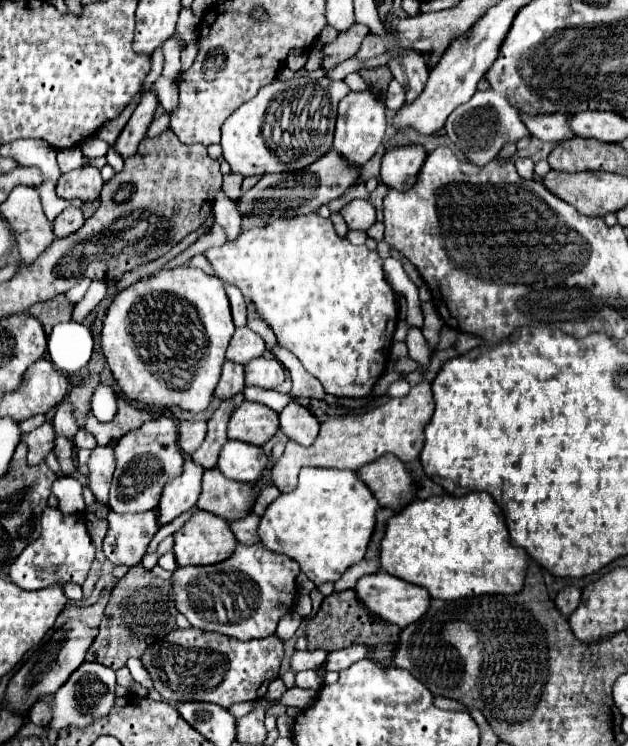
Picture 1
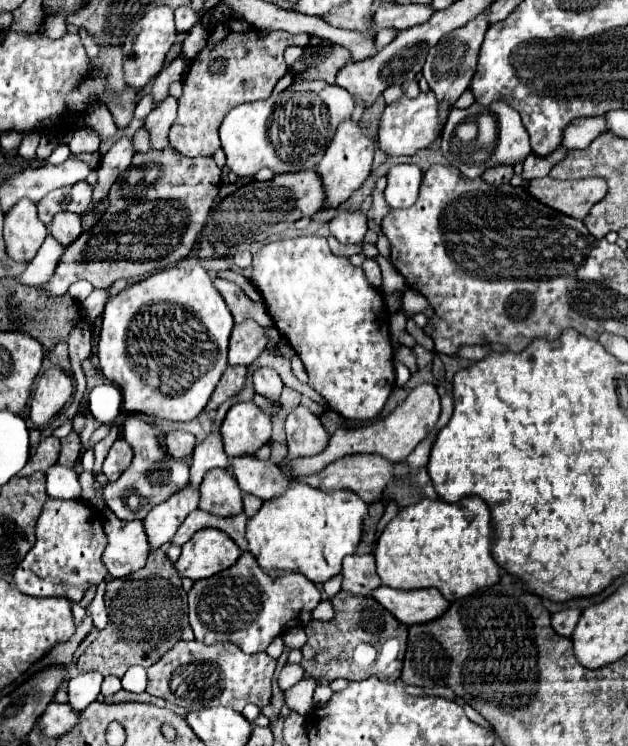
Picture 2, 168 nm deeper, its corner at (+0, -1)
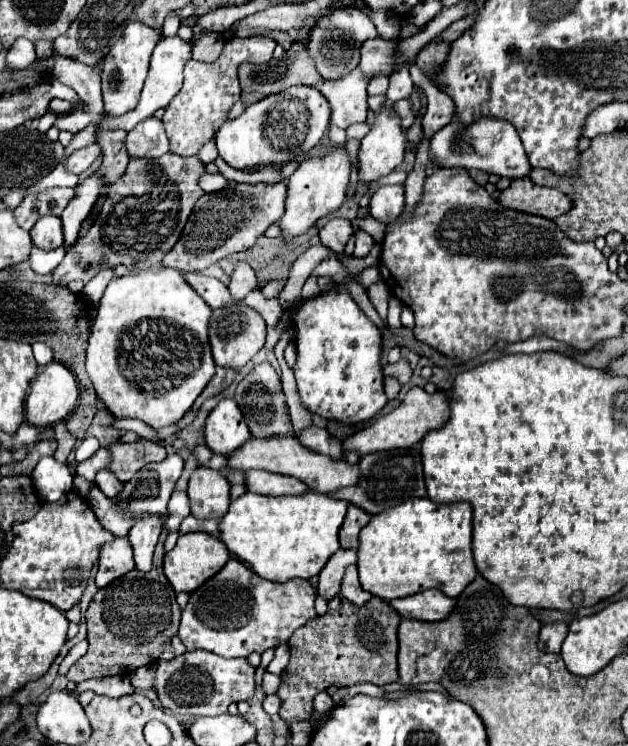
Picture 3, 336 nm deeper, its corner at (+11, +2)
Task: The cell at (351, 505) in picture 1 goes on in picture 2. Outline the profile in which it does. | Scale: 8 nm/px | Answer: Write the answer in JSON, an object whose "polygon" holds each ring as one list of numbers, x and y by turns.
{"polygon":[[295,480,283,496,263,502,261,510,249,518,245,534,249,552,263,570,299,572,311,582,323,584,341,574,341,562,347,554,355,554,367,510,369,504,351,490,323,492]]}

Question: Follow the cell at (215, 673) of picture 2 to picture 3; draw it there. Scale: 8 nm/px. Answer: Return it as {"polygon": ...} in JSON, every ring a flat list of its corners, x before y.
{"polygon":[[188,651,170,663,158,663,156,693,166,709,176,715,220,715,230,703,246,701,254,693,254,667,246,659,226,659,210,651]]}

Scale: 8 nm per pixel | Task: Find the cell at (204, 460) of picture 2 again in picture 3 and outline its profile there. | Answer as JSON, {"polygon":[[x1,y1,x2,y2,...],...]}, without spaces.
{"polygon":[[184,491,172,493,172,497,168,501,168,511,170,511,170,515,166,517,166,527,168,527,168,531,178,531,182,519,186,519,190,515,188,495]]}

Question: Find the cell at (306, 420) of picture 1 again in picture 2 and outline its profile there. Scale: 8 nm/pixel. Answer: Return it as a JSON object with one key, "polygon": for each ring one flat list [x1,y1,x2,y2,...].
{"polygon":[[297,406,285,420,289,458,319,454,327,442,329,434,321,426,319,418,305,406]]}

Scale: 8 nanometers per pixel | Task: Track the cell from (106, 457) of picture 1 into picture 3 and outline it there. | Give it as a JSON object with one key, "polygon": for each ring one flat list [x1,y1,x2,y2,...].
{"polygon":[[140,439,136,443,114,443,110,445,110,453,114,457,110,463,110,471,122,483,132,481,134,473,140,471,140,467,148,463,160,463,168,455,162,445,156,445,146,439]]}

